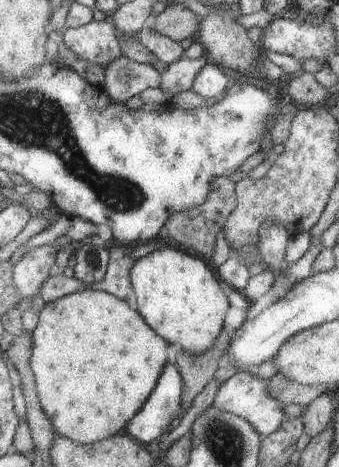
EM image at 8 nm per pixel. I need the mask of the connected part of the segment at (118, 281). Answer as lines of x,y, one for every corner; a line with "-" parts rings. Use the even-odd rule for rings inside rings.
121,247
121,249
113,249
111,251
111,265
109,265
109,271
105,275
105,279
101,283
95,283
95,285
87,285
85,281
79,281
79,279
69,279
65,275
55,275
55,277
49,277
41,289
41,299
45,305
49,303
55,303
63,297
69,297
73,293
81,293
81,291
87,291
87,289
93,289
93,291
105,291
105,293
111,293
111,295
117,295
121,299
125,299
127,295
131,295
129,291
133,289
133,279
131,279
131,271
135,267
137,261
131,259
129,255
129,247

